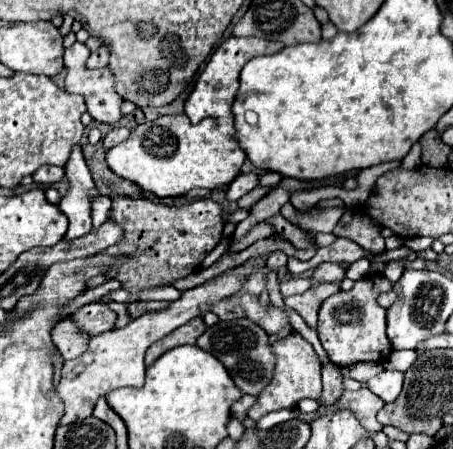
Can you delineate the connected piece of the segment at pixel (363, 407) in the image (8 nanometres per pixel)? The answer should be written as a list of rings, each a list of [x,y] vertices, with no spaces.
[[[361,387],[359,391],[345,391],[341,401],[337,403],[337,407],[353,409],[353,413],[357,413],[357,417],[361,417],[361,423],[365,425],[365,429],[381,431],[381,425],[375,419],[375,415],[383,407],[383,401],[377,395],[373,395],[367,387]]]

